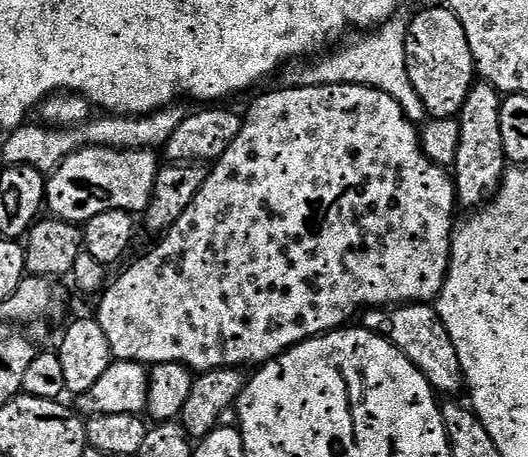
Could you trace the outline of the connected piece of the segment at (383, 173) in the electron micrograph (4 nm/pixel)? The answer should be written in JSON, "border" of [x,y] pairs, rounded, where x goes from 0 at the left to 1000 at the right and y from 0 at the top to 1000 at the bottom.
{"border":[[[557,186],[536,193],[515,195],[509,204],[500,204],[494,212],[479,217],[470,247],[464,245],[460,249],[462,267],[458,269],[458,287],[451,287],[451,304],[443,304],[443,313],[436,313],[436,322],[428,322],[424,337],[400,363],[390,400],[383,400],[375,427],[367,427],[367,444],[360,444],[360,453],[352,453],[352,462],[345,462],[345,479],[337,479],[337,488],[322,495],[318,508],[297,525],[303,530],[297,532],[295,545],[284,547],[267,571],[254,573],[222,615],[218,608],[199,630],[193,648],[188,652],[188,659],[191,659],[186,700],[193,724],[201,724],[201,742],[208,751],[212,779],[218,788],[263,790],[275,803],[305,799],[307,794],[337,794],[339,799],[350,799],[354,807],[366,810],[373,818],[394,816],[402,807],[464,803],[462,799],[491,803],[502,790],[515,790],[523,781],[530,781],[542,766],[553,764],[559,755],[570,755],[570,751],[585,746],[591,737],[612,737],[617,729],[633,729],[640,720],[653,718],[665,705],[659,700],[674,683],[680,687],[684,681],[701,676],[725,676],[775,663],[818,663],[831,650],[837,628],[845,619],[848,578],[856,565],[856,512],[860,508],[856,473],[862,470],[864,457],[867,460],[864,400],[858,381],[843,363],[826,361],[814,348],[807,348],[807,339],[795,319],[795,282],[790,267],[778,265],[761,243],[758,228],[739,208],[691,186]]]}

